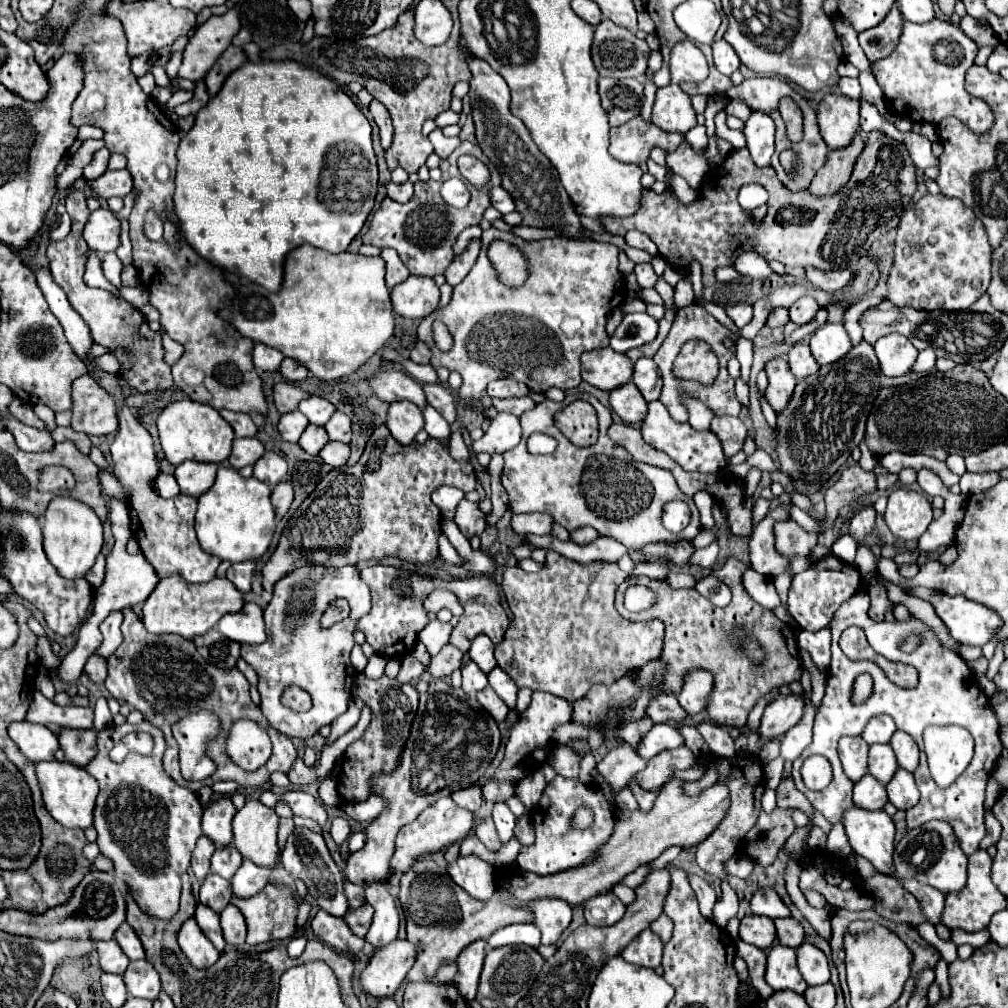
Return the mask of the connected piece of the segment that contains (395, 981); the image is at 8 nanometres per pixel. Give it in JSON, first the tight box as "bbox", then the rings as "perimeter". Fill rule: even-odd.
{"bbox":[362,938,418,998],"perimeter":[[[400,938],[378,948],[362,972],[362,988],[374,998],[392,996],[414,966],[416,956],[418,946]]]}

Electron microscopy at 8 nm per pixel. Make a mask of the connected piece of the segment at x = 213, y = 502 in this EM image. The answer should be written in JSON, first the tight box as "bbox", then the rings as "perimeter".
{"bbox":[196,466,276,562],"perimeter":[[[220,466],[210,490],[198,498],[196,536],[200,548],[220,560],[244,562],[260,558],[272,540],[276,528],[274,508],[270,504],[270,486],[252,478],[242,478],[238,470]]]}

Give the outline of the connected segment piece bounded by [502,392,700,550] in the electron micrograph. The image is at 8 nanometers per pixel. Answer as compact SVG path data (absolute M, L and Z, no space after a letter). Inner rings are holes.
M568 392L562 402L552 402L552 400L546 398L540 404L536 404L530 412L526 412L524 416L520 416L520 422L522 422L522 440L520 440L520 444L516 448L512 448L512 450L508 450L508 452L502 454L504 456L502 486L508 492L508 498L510 498L508 506L510 506L512 512L548 512L554 518L554 522L558 522L566 530L574 530L574 528L580 528L580 526L592 526L598 534L610 536L610 538L618 540L628 550L638 550L638 546L644 548L646 544L652 544L652 542L674 544L674 542L680 542L680 540L692 540L700 532L700 516L698 516L698 510L694 506L694 500L690 496L686 496L678 488L674 476L670 472L666 472L664 468L648 466L644 462L634 460L628 450L624 450L622 446L614 444L606 436L606 430L612 424L612 416L610 416L610 410L606 406L602 406L594 396L590 396L586 392ZM576 400L590 402L596 408L596 414L598 414L600 434L598 434L596 444L590 446L590 448L576 448L572 442L568 442L564 438L564 434L554 426L554 420L552 420L552 416L556 414L556 410L562 410L564 406L568 406L570 402L576 402ZM532 432L544 432L544 434L550 434L552 438L556 438L556 442L558 442L556 452L550 454L550 456L532 456L530 454L530 458L528 458L526 438ZM672 500L682 500L690 508L690 524L686 526L686 530L682 530L678 534L674 534L674 532L670 532L670 530L666 530L662 526L664 504L668 504Z

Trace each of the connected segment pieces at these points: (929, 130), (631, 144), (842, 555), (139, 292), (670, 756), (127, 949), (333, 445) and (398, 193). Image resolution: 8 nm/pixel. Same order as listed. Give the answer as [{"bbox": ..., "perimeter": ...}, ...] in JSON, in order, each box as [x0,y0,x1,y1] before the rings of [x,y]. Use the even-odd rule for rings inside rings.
[{"bbox":[912,123,940,142],"perimeter":[[[915,123],[912,131],[926,136],[931,142],[935,142],[940,139],[936,125],[932,123]]]},{"bbox":[610,116,682,164],"perimeter":[[[636,116],[636,120],[622,124],[622,128],[610,128],[610,154],[620,162],[644,164],[654,146],[662,146],[662,150],[670,153],[682,140],[682,134],[664,132]]]},{"bbox":[832,536,858,564],"perimeter":[[[842,536],[840,540],[836,540],[836,544],[832,546],[832,554],[846,562],[846,564],[854,564],[854,556],[856,556],[856,550],[858,550],[858,544],[854,538],[850,536]]]},{"bbox":[118,286,148,308],"perimeter":[[[120,286],[118,292],[120,292],[120,296],[122,296],[126,302],[134,304],[136,308],[140,308],[142,304],[148,302],[148,296],[146,296],[144,286],[138,286],[138,288],[126,288],[126,286]]]},{"bbox":[636,746,696,792],"perimeter":[[[682,746],[676,750],[660,752],[658,756],[648,760],[648,766],[636,774],[638,784],[650,792],[660,792],[664,784],[674,776],[676,770],[686,770],[696,762],[690,748]]]},{"bbox":[114,922,144,962],"perimeter":[[[124,922],[118,932],[114,934],[114,940],[120,944],[120,948],[124,950],[124,954],[134,962],[134,960],[142,960],[144,958],[144,948],[140,944],[140,938],[136,936],[136,932]]]},{"bbox":[320,442,350,468],"perimeter":[[[328,442],[322,450],[320,450],[320,458],[330,464],[332,468],[340,468],[346,464],[350,456],[350,446],[342,444],[342,442]]]},{"bbox":[386,182,414,204],"perimeter":[[[390,182],[386,188],[388,188],[388,196],[390,196],[392,200],[400,202],[400,204],[410,202],[410,198],[412,198],[412,194],[414,194],[414,186],[412,186],[412,182],[406,182],[406,184],[402,184],[402,186]]]}]

